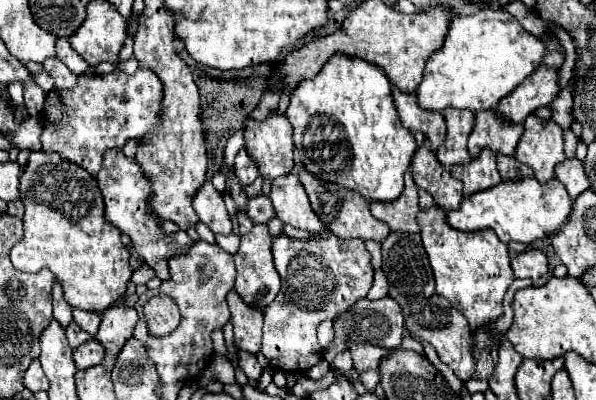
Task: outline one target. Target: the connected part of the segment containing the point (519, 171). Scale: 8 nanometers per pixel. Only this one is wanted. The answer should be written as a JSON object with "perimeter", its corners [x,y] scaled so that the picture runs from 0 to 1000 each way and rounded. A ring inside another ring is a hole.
{"perimeter":[[[837,385],[834,390],[834,425],[844,450],[871,450],[871,445],[894,445],[894,425],[867,405],[867,395],[854,395]]]}

